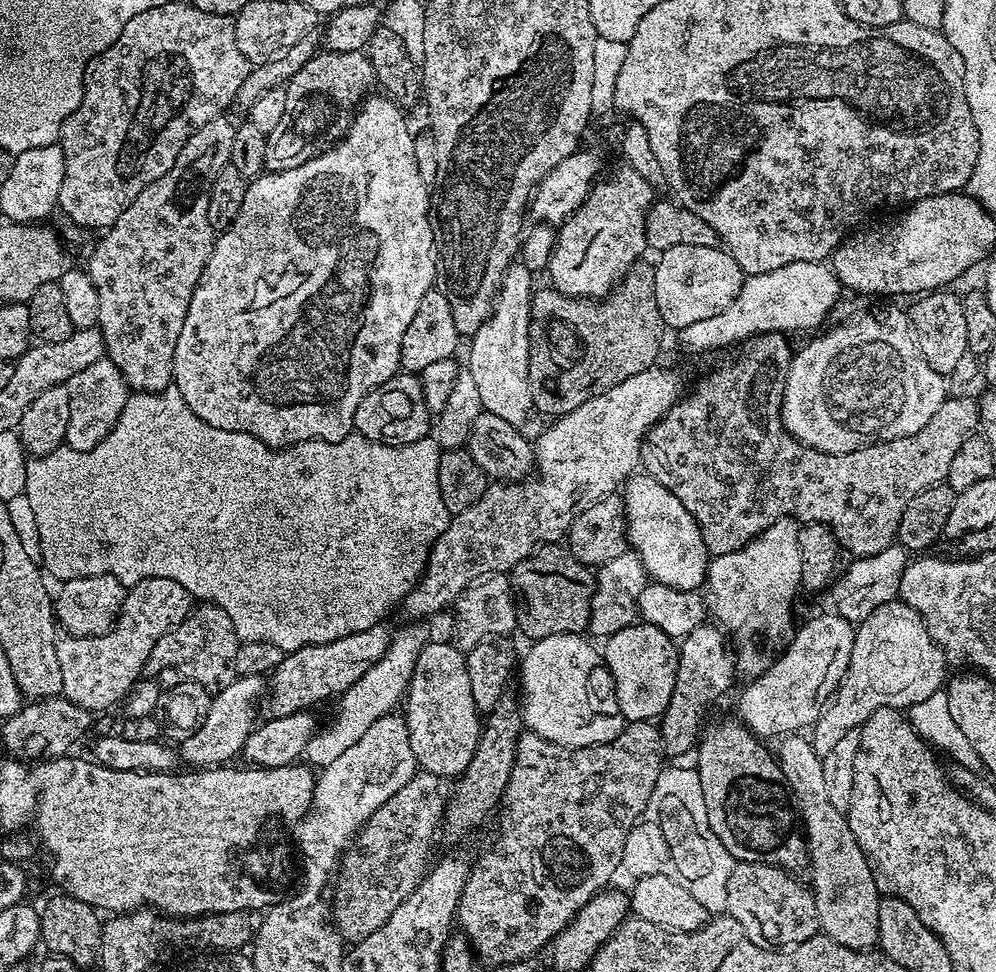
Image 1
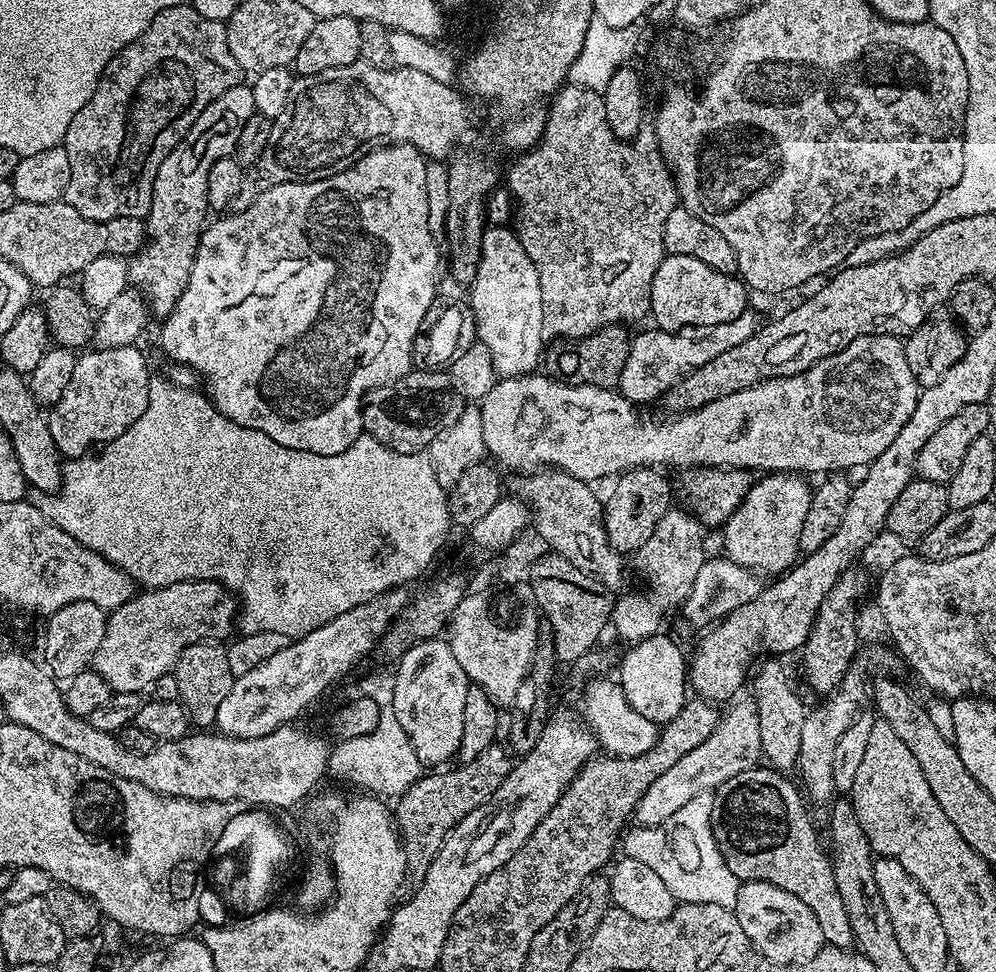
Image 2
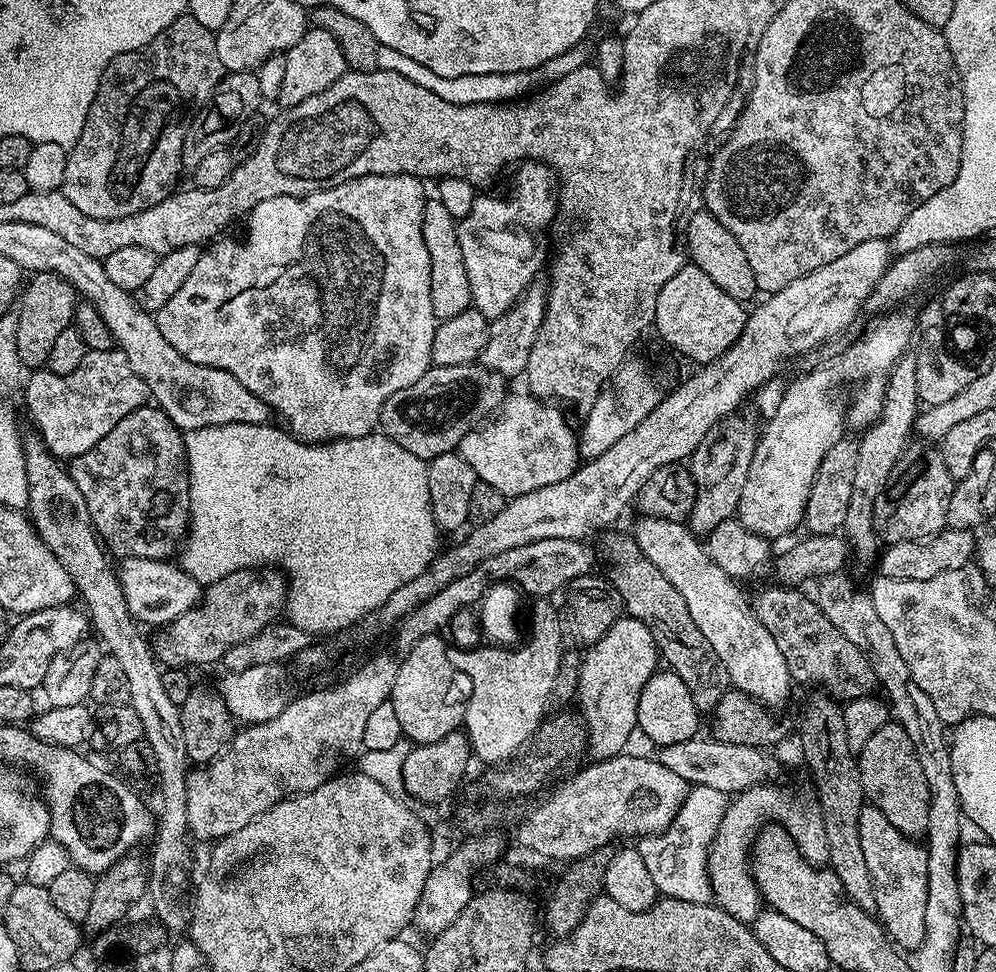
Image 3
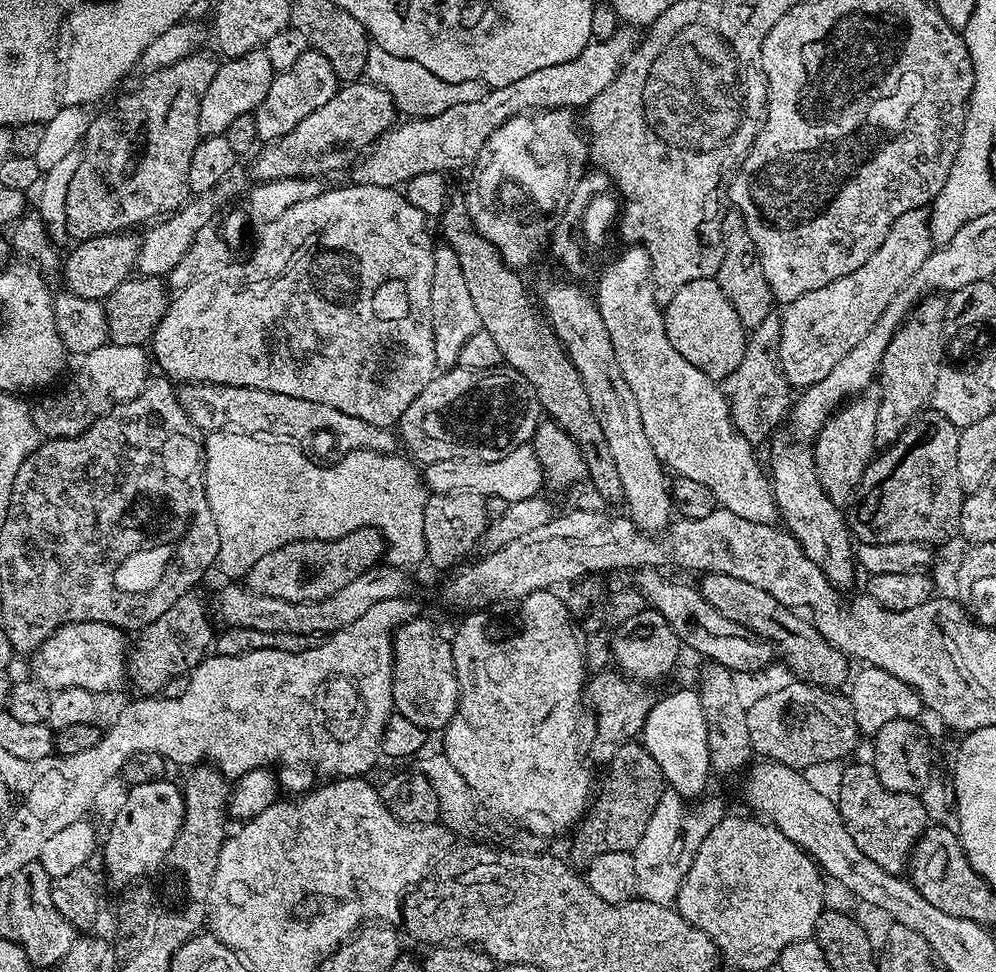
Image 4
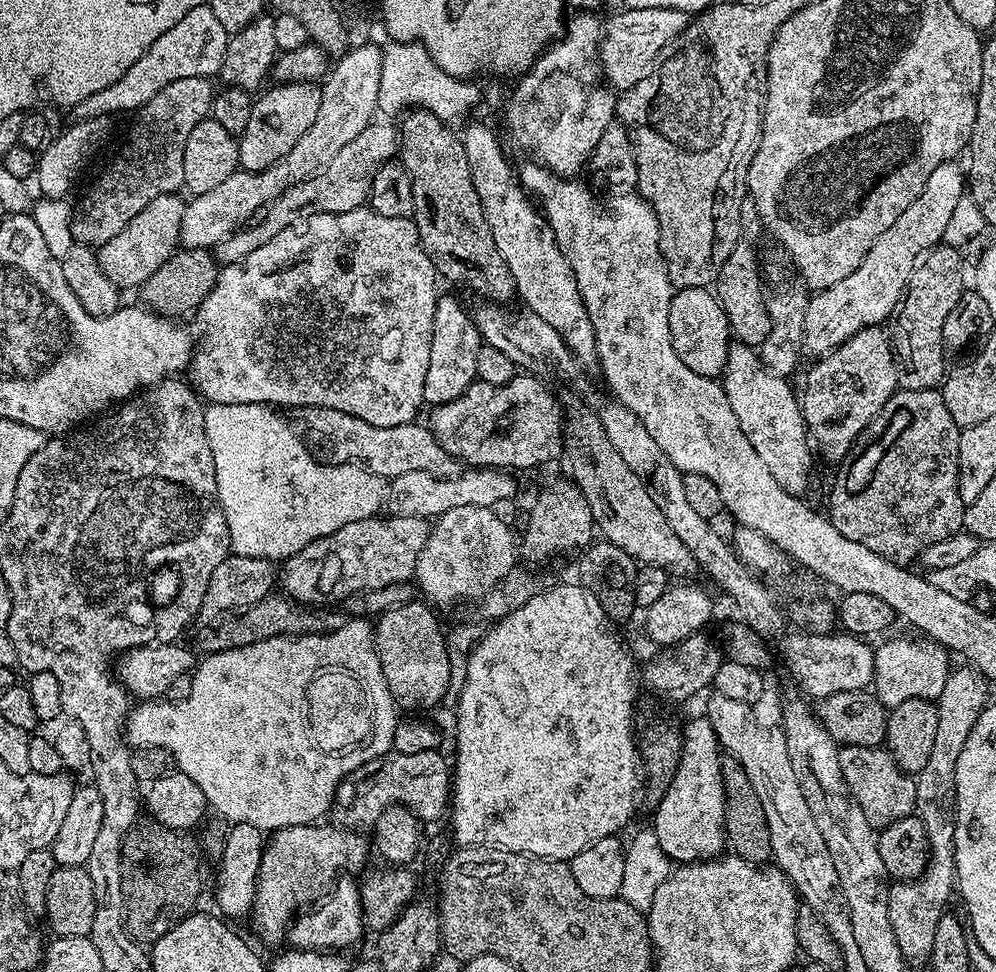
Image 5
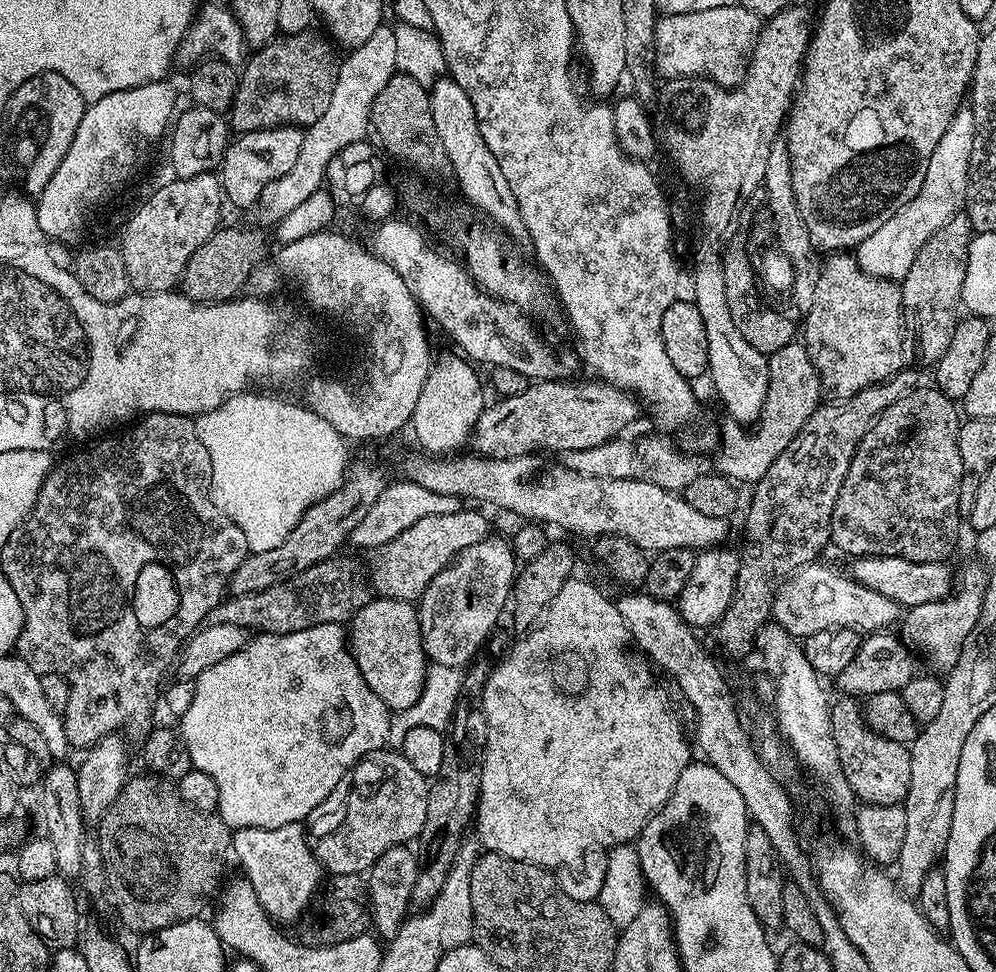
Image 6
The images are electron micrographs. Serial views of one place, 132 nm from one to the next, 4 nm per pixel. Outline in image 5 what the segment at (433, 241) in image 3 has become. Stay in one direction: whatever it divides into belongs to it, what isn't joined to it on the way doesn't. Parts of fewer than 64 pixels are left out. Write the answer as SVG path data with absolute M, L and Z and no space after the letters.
M441 295L434 306L434 334L430 338L430 366L426 369L424 404L435 406L454 402L464 391L477 383L480 331L473 317L452 296Z

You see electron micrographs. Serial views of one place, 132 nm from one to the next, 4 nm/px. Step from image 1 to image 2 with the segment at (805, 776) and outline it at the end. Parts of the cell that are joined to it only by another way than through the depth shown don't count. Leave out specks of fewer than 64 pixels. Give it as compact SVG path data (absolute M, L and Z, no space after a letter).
M768 658L768 661L764 665L759 665L758 671L751 677L750 688L752 684L752 692L754 697L754 703L756 705L756 713L758 714L758 726L760 727L760 750L763 759L767 761L771 767L785 773L791 773L800 763L800 751L802 750L802 722L806 722L808 712L804 704L800 701L798 693L792 689L792 680L788 677L788 672L779 664L779 659Z

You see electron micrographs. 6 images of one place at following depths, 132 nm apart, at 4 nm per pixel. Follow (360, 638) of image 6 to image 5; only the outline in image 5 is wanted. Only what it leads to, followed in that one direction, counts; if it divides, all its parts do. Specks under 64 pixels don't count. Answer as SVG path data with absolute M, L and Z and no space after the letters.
M414 598L408 604L380 613L374 624L376 653L386 686L390 686L397 705L409 708L412 714L424 714L427 708L434 707L443 696L449 695L451 686L446 632L440 629L440 620L431 610L427 603Z

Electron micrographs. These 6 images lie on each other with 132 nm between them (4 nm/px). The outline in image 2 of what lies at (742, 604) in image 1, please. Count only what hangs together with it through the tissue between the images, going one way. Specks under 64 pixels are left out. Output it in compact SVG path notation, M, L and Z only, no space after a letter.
M773 472L753 483L736 513L723 525L723 555L738 562L738 566L749 568L757 574L783 574L797 563L801 555L802 522L806 518L806 510L810 510L813 493L810 484L808 488L804 480L807 479L796 474Z

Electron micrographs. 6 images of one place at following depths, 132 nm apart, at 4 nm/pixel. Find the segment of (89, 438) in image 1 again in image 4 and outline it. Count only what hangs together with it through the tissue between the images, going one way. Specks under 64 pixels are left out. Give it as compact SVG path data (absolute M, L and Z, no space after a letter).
M109 342L98 350L90 350L90 354L79 361L76 373L72 377L69 375L59 387L52 390L57 392L49 391L44 394L49 396L42 397L34 404L32 417L41 437L57 440L82 434L114 405L130 402L130 398L138 398L138 394L142 394L144 387L150 383L148 360L150 364L149 353L141 346L118 346Z

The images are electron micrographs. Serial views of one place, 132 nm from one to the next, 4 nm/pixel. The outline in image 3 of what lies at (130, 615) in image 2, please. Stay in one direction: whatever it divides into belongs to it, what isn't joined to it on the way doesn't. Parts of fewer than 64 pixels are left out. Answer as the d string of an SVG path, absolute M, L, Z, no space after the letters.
M272 566L259 570L234 570L234 574L226 574L226 578L207 585L199 605L172 621L167 625L165 632L168 633L154 640L159 663L170 668L182 668L223 661L226 650L230 650L232 644L254 638L254 634L281 619L280 611L288 600L288 587L290 584L283 571Z

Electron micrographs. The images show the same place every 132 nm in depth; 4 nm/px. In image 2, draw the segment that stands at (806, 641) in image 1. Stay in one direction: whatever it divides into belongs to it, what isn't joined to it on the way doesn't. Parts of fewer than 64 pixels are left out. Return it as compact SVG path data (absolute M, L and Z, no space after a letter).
M733 703L727 713L721 715L720 725L702 742L702 746L697 746L695 750L690 750L690 754L685 754L683 758L678 758L658 782L642 794L634 813L634 820L637 825L647 826L650 824L661 824L670 818L670 814L678 814L690 798L698 798L698 794L712 792L726 778L734 778L734 774L742 774L742 770L750 770L761 763L762 753L760 750L760 727L758 726L758 714L755 703L748 704Z

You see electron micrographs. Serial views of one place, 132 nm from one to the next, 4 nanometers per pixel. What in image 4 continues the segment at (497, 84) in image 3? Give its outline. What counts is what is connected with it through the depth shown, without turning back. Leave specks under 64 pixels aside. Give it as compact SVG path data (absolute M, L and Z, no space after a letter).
M372 46L369 47L366 58L366 76L371 83L391 94L401 113L409 112L412 118L430 117L442 114L452 106L461 105L466 102L477 102L476 87L481 84L479 80L470 82L446 82L438 78L438 74L430 74L426 66L418 66L418 62L410 62L406 58L394 58L387 50Z

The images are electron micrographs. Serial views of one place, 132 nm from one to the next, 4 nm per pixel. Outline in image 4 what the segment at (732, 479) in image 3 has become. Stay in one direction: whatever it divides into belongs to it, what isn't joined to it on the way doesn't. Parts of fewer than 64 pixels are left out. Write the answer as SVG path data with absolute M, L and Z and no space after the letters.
M773 314L762 321L762 326L748 332L746 354L738 362L738 370L730 378L730 407L732 425L753 446L759 445L776 426L789 415L794 403L794 392L784 371L780 369L780 316Z

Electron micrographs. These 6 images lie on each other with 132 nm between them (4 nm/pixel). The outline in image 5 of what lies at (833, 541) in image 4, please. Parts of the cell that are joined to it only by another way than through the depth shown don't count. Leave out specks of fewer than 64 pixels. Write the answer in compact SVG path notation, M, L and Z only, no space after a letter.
M733 342L728 347L722 383L726 402L730 402L730 410L734 410L738 426L742 426L742 434L750 438L750 446L754 446L758 458L766 462L778 486L786 489L791 496L803 497L808 488L808 475L812 472L814 448L808 428L804 425L804 409L797 393L796 396L792 393L789 381L771 372L760 361L757 349Z

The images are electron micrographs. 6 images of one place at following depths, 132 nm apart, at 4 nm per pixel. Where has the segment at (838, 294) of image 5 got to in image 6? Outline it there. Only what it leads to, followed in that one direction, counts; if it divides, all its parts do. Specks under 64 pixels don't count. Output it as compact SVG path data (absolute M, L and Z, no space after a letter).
M962 106L954 114L950 126L946 126L946 134L938 146L934 146L934 154L930 154L930 166L926 166L926 178L922 178L922 190L894 214L887 222L882 222L870 238L856 245L854 255L856 265L866 274L881 276L884 280L903 282L910 266L914 266L914 258L926 242L950 218L954 218L965 207L968 198L968 171L970 158L974 150L974 114L971 107Z

